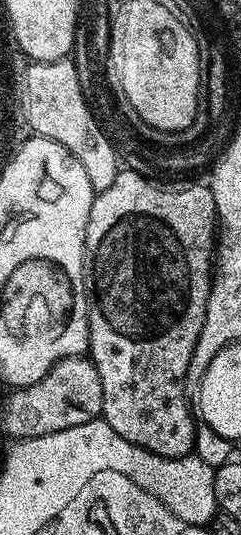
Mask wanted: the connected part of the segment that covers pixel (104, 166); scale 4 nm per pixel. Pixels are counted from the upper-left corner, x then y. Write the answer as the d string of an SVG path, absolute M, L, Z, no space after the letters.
M74 59L30 61L28 65L21 74L21 110L33 129L30 131L42 138L55 140L72 152L79 164L83 164L83 172L87 172L87 180L91 180L94 191L109 187L119 172L119 157L84 98Z

